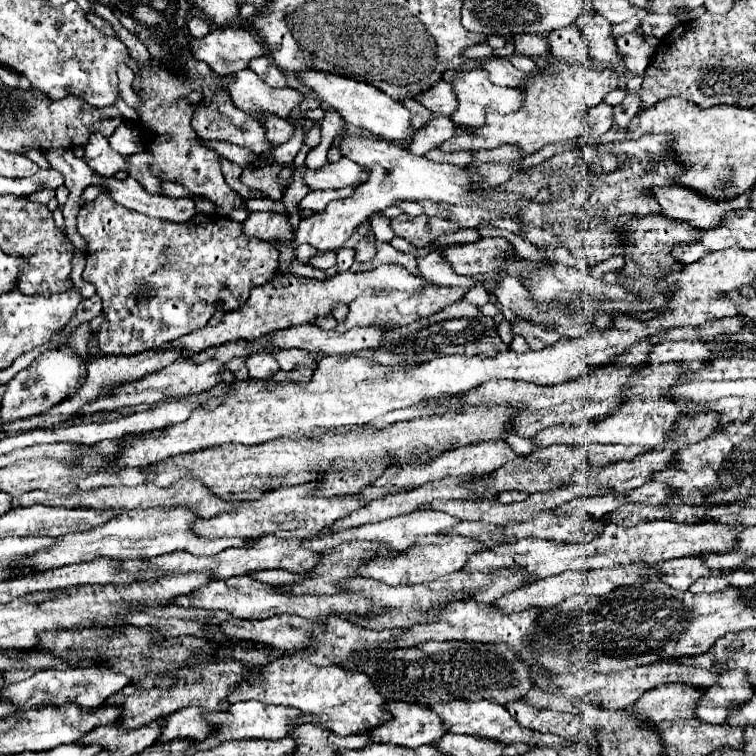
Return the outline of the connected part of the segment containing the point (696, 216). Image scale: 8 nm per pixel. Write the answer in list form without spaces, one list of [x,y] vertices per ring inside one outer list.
[[[678,185],[654,187],[654,193],[660,201],[662,215],[688,221],[700,229],[712,229],[714,225],[720,225],[726,213],[734,209],[746,209],[752,189],[738,197],[732,197],[730,201],[714,201],[710,197],[702,197],[702,193],[694,193],[692,189],[682,189]]]

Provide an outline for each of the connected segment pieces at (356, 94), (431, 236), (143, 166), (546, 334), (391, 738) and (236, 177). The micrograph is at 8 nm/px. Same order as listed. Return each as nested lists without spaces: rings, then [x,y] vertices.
[[[312,69],[302,71],[298,77],[302,79],[302,83],[308,89],[312,89],[318,95],[318,99],[322,103],[326,103],[330,109],[338,111],[344,117],[344,121],[348,121],[360,129],[366,129],[378,137],[384,137],[388,141],[404,143],[410,139],[410,123],[412,123],[410,111],[402,103],[388,97],[384,91],[380,91],[368,83],[350,79],[350,77],[340,77],[340,75],[312,71]]]
[[[400,215],[390,220],[391,228],[394,229],[395,236],[404,237],[416,247],[430,247],[430,243],[444,235],[444,233],[456,233],[462,227],[454,225],[448,219],[442,217],[410,217],[410,215]]]
[[[136,153],[136,155],[130,155],[126,157],[126,161],[130,163],[130,177],[134,177],[148,193],[152,195],[160,195],[162,193],[162,177],[154,177],[152,169],[150,169],[150,153]]]
[[[520,321],[512,327],[512,331],[516,335],[522,335],[526,339],[526,343],[530,345],[531,350],[540,350],[547,346],[552,346],[560,339],[566,339],[566,337],[556,333],[551,328],[544,328],[530,321]]]
[[[392,701],[386,705],[386,709],[394,719],[370,731],[376,743],[392,743],[414,749],[426,743],[434,743],[446,733],[442,719],[436,713],[430,713],[428,705]]]
[[[222,159],[222,173],[224,173],[224,179],[226,179],[226,183],[236,191],[236,193],[240,193],[242,197],[260,197],[260,191],[252,191],[252,189],[248,189],[246,185],[242,185],[240,183],[240,173],[242,173],[242,167],[240,165],[236,165],[236,163],[230,163],[228,159]]]

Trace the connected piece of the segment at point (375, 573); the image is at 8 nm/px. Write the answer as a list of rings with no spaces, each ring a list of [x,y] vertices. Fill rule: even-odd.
[[[432,535],[426,539],[420,539],[420,543],[416,543],[414,547],[398,553],[392,559],[374,559],[368,565],[360,567],[360,573],[364,577],[372,577],[376,581],[382,581],[386,585],[420,585],[426,581],[434,581],[440,579],[444,575],[462,571],[468,563],[468,559],[472,555],[478,555],[486,549],[492,549],[488,545],[482,545],[482,541],[474,541],[468,537],[458,537],[458,535]]]

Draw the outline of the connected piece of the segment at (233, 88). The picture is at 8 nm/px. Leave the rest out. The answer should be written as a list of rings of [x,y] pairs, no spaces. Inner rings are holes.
[[[238,71],[226,85],[232,103],[246,113],[274,113],[278,117],[288,117],[294,107],[300,105],[302,97],[296,89],[282,87],[274,89],[260,81],[260,77],[250,71]]]

